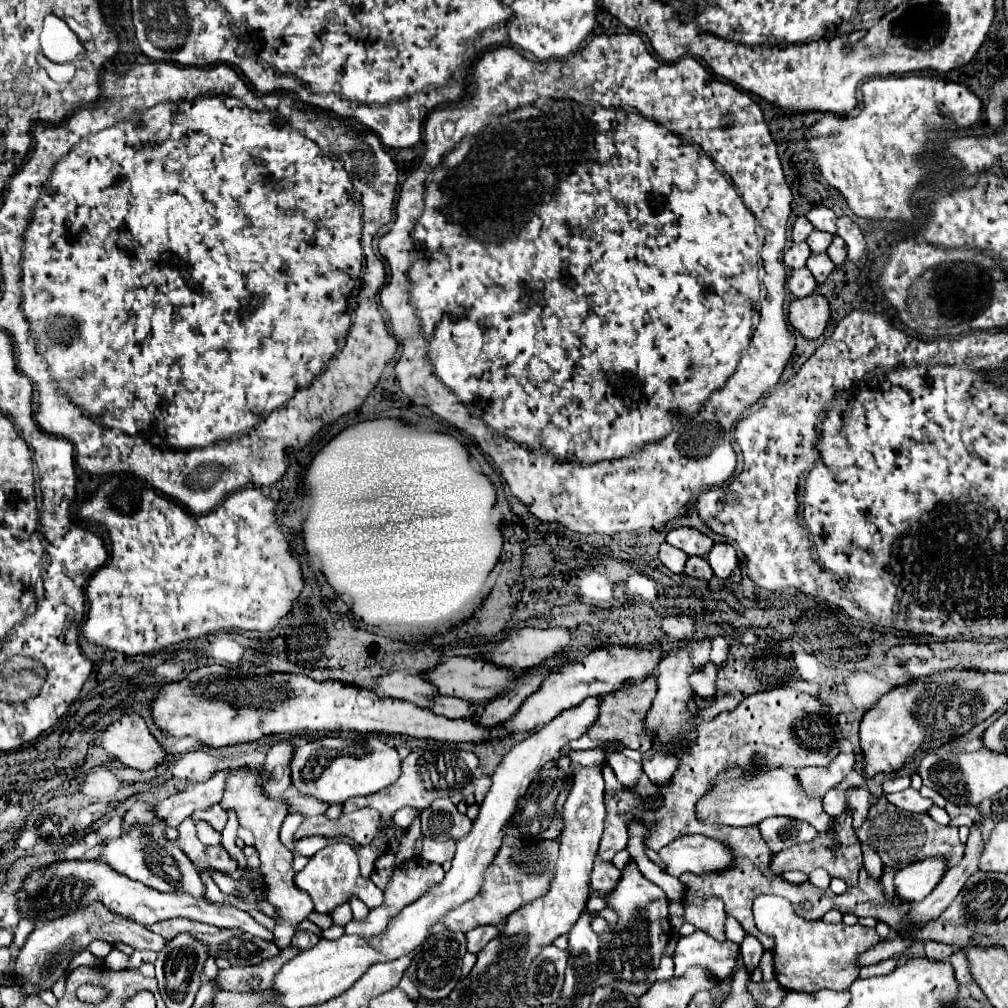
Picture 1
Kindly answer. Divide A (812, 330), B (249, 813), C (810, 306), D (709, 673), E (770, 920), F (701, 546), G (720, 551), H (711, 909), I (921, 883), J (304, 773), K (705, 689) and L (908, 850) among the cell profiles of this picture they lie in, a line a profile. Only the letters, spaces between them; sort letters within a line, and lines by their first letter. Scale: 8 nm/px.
A C
B
D K
E
F
G
H
I
J
L

